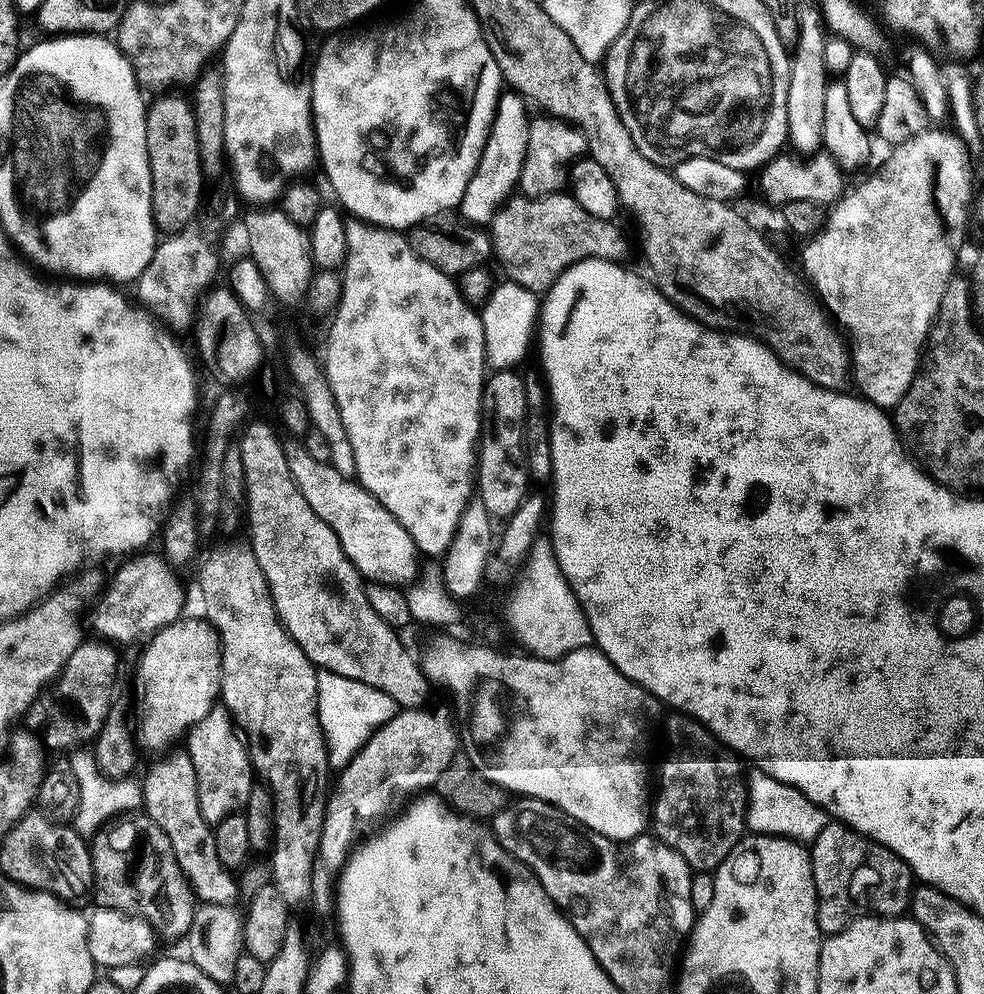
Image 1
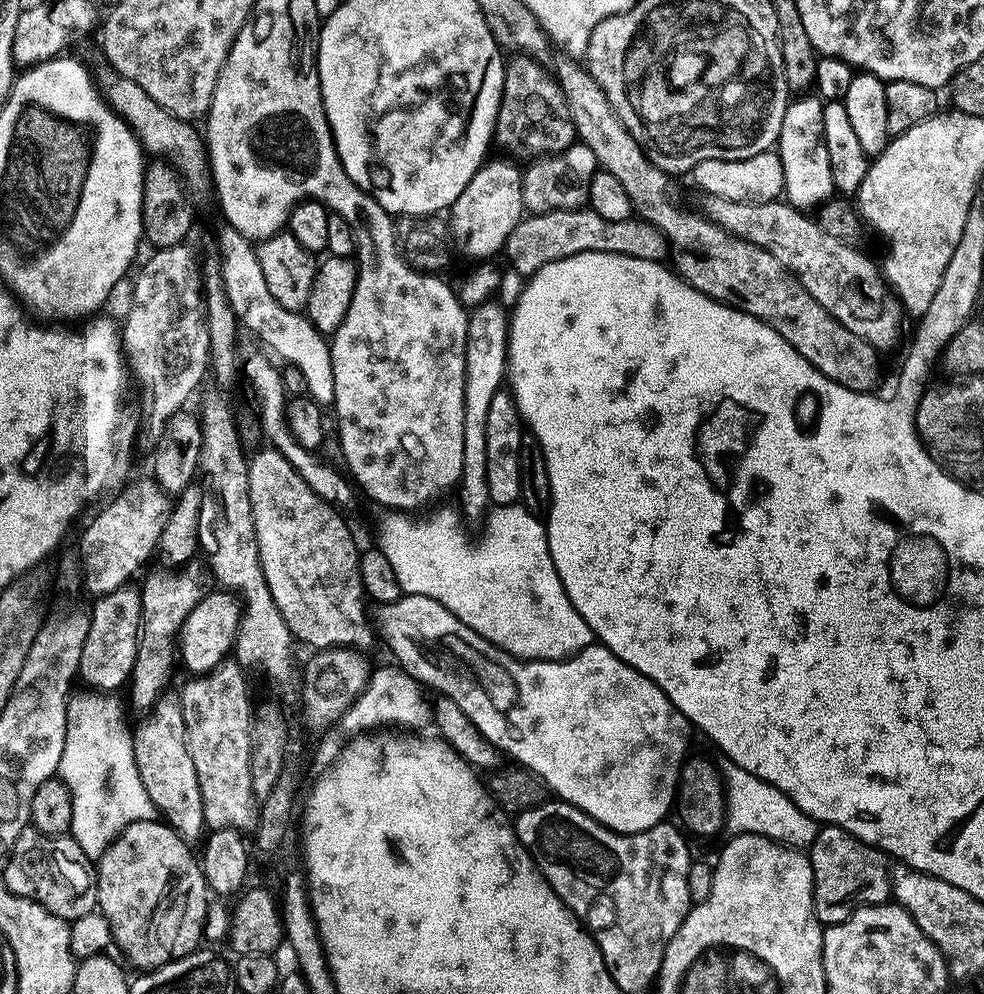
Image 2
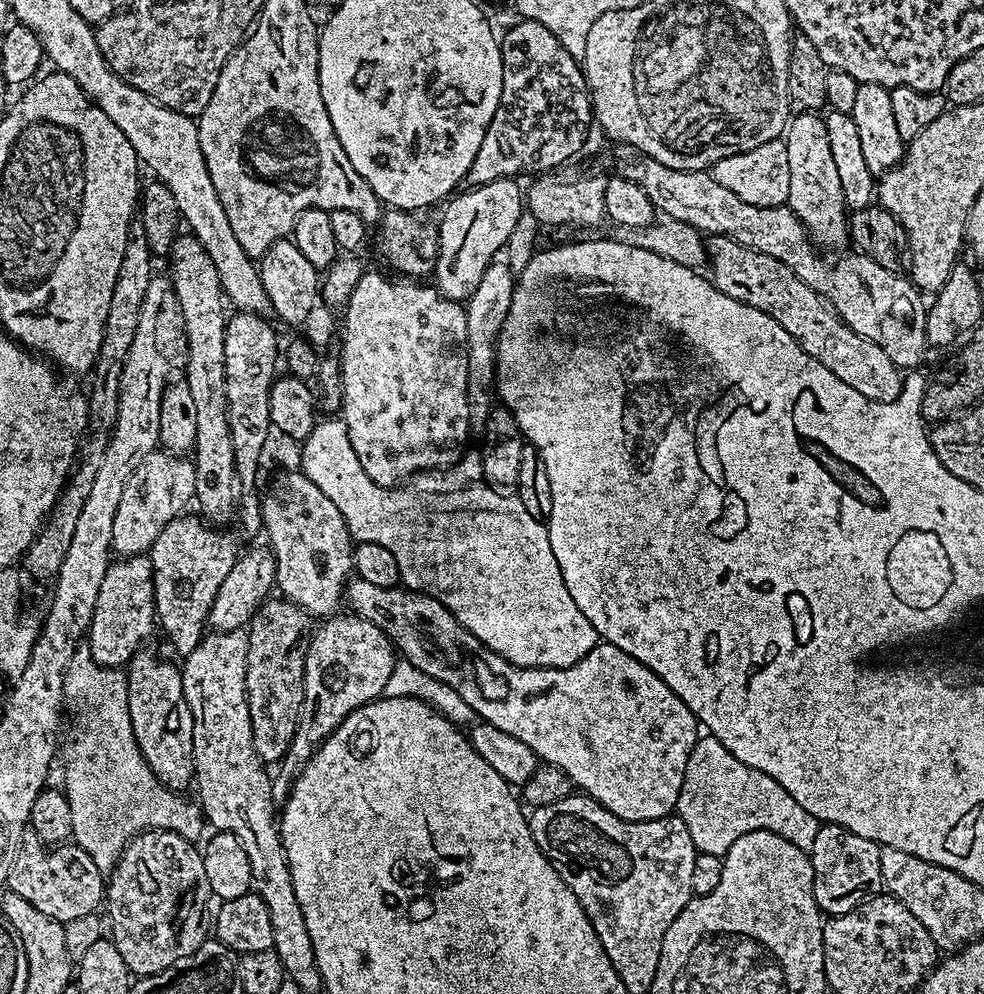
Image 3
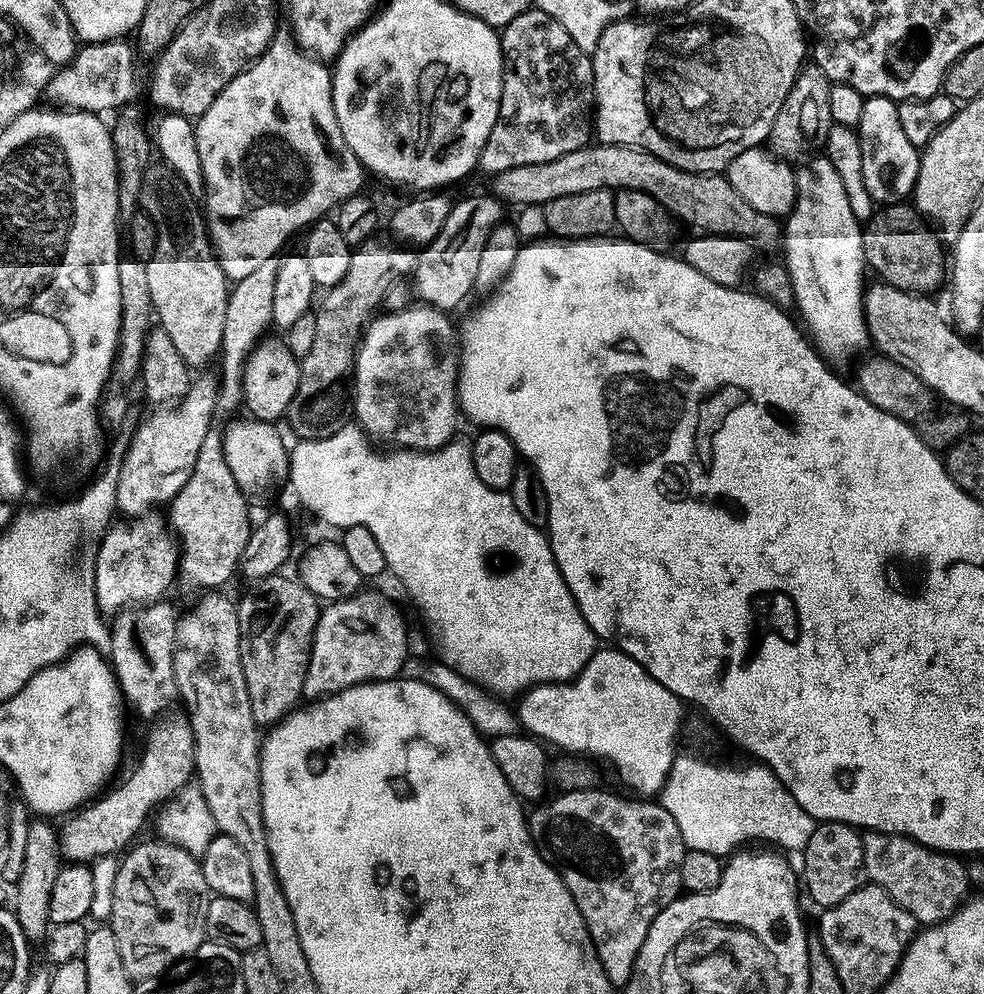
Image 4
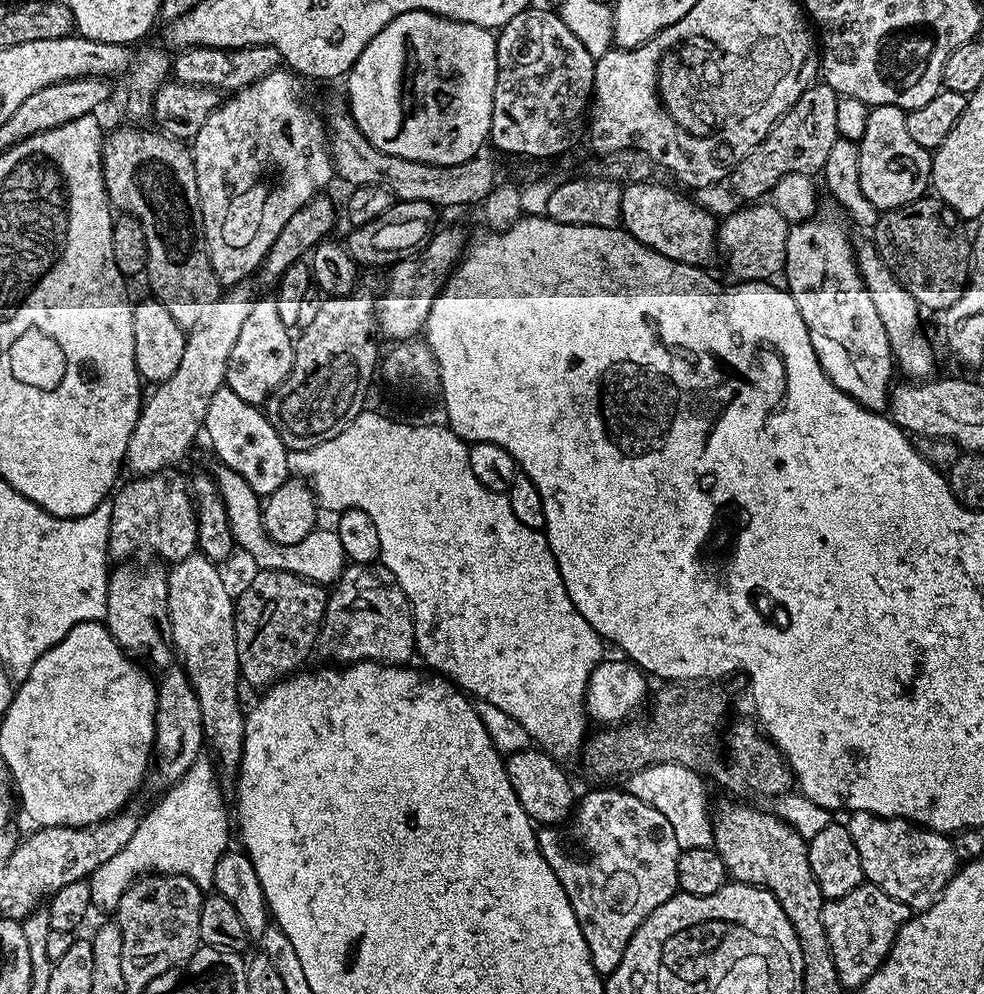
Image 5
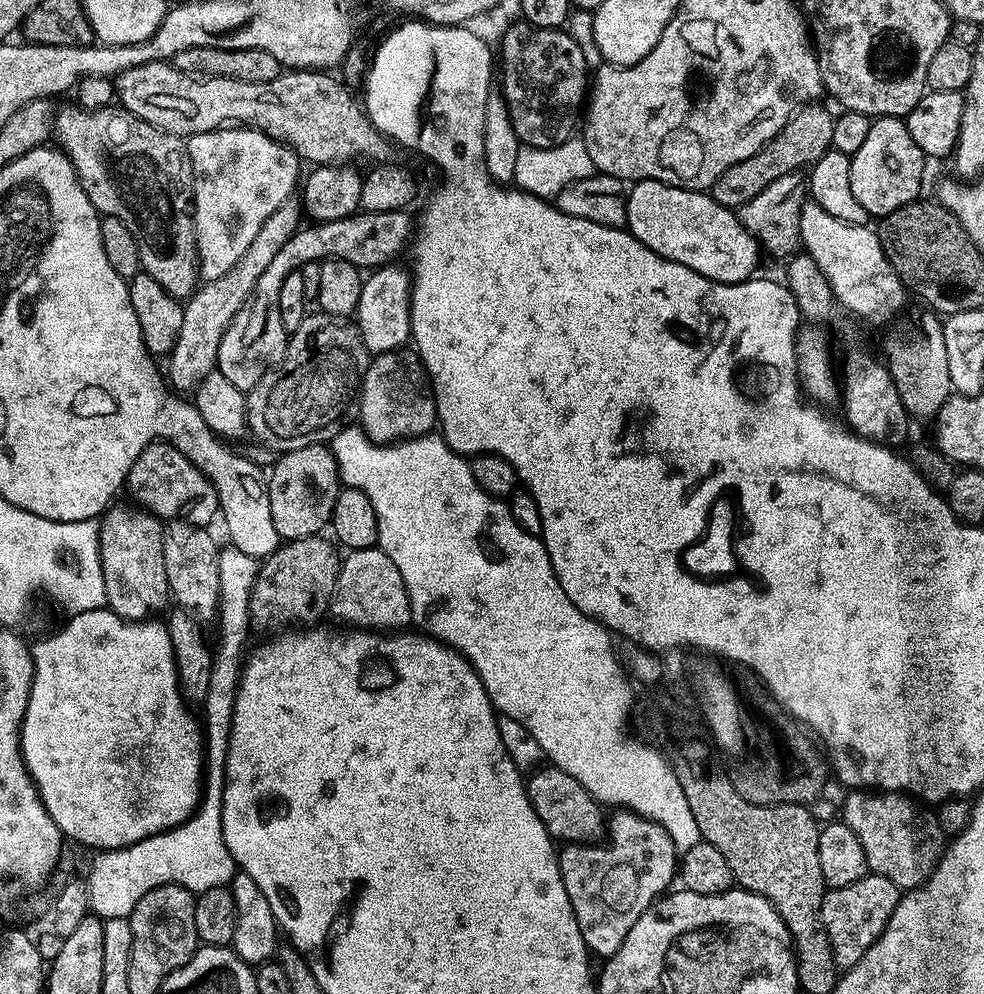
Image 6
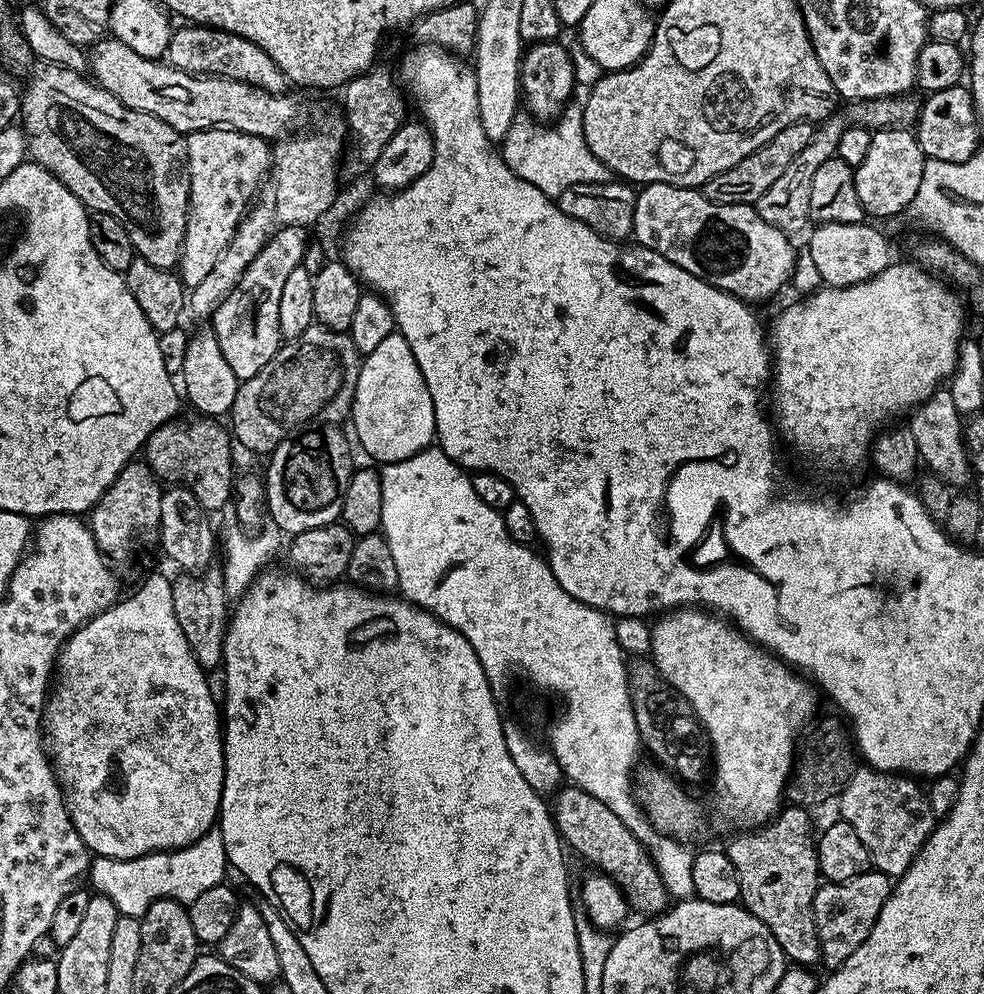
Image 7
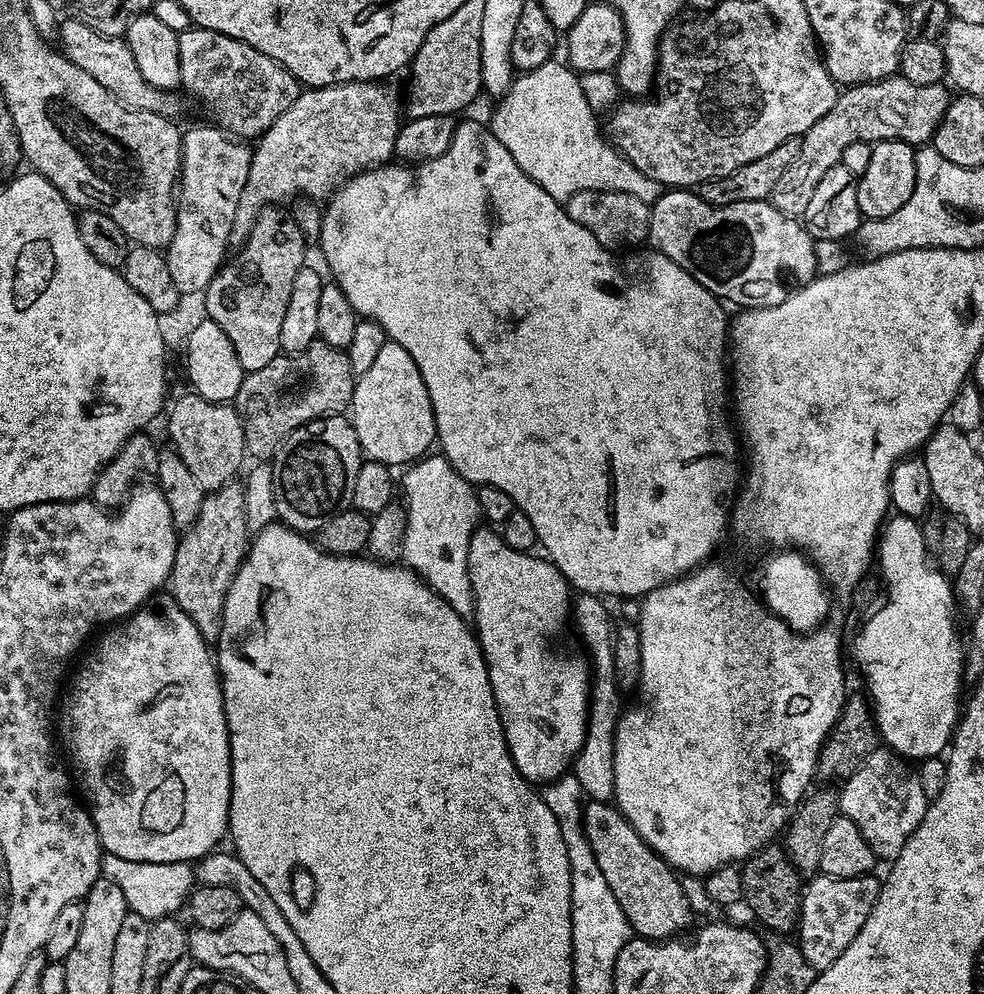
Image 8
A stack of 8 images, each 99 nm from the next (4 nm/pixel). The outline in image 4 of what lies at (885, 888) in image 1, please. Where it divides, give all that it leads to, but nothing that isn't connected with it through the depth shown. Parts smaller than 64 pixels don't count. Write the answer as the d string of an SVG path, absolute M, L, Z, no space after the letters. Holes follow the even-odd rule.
M833 820L817 823L814 834L810 834L810 842L802 849L804 856L804 876L802 872L802 884L808 887L808 896L817 904L817 909L832 908L838 902L842 902L854 890L861 887L862 873L864 870L864 846L862 836L851 824L839 824Z

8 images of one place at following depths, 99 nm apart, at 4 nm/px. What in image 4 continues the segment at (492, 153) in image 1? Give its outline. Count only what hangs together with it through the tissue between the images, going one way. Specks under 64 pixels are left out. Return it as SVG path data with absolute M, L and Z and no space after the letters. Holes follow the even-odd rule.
M491 194L485 196L468 196L465 200L457 199L450 210L450 218L446 218L446 226L434 238L434 242L423 245L419 249L416 258L416 269L410 273L412 288L416 291L415 299L425 304L431 304L432 307L441 310L453 310L471 293L473 294L476 287L475 279L478 275L478 260L482 255L484 243L490 235L491 230L497 224L501 223L500 208L501 201L497 200Z

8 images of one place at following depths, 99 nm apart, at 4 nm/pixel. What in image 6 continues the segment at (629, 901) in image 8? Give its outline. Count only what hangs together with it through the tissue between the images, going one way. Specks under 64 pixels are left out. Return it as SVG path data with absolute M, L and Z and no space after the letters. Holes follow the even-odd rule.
M540 766L527 777L528 797L553 841L564 844L591 844L599 841L606 832L606 812L566 770L555 766Z

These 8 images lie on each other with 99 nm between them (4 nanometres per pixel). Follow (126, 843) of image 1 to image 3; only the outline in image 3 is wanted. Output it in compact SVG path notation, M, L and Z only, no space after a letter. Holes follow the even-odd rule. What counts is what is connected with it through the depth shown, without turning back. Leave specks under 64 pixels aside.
M144 831L140 835L133 837L129 844L125 846L124 853L121 854L120 860L106 880L106 909L108 908L108 916L112 919L110 939L115 944L118 954L122 954L122 962L126 962L129 973L136 978L153 976L170 966L174 966L174 962L178 962L182 958L186 958L198 951L210 936L210 908L208 912L208 900L210 901L211 896L210 882L206 882L204 858L201 849L195 843L187 841L186 838L180 837L177 833L165 831Z

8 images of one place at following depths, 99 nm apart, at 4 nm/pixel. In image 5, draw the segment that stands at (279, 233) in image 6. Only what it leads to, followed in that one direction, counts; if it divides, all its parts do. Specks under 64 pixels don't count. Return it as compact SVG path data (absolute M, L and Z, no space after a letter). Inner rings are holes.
M241 282L229 287L220 299L212 303L208 315L187 333L182 350L182 359L178 362L178 370L170 374L162 383L155 385L151 390L152 397L147 397L146 403L140 409L140 417L134 426L134 434L130 434L128 443L127 467L133 468L136 476L147 476L150 472L171 469L188 452L188 447L196 440L196 435L201 435L207 407L210 398L214 397L220 387L226 384L226 370L230 362L230 350L234 350L234 342L238 342L238 334L242 334L242 325L246 323L252 309L254 293L248 289L247 283Z

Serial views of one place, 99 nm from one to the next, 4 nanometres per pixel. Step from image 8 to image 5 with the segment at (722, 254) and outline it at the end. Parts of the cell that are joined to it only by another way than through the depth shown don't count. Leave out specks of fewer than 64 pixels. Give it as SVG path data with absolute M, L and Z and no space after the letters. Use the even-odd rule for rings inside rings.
M632 182L622 194L621 225L642 246L670 258L674 262L707 265L707 260L718 252L718 220L695 199L683 191L675 192L657 182Z

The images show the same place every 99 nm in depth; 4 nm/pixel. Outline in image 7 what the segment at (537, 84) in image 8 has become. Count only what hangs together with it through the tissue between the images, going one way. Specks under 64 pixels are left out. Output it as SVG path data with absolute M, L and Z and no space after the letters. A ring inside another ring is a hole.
M576 102L569 103L563 115L551 126L537 122L528 114L517 115L502 141L504 161L518 179L530 182L530 186L538 186L542 194L553 198L558 198L570 186L609 183L614 173L590 154L590 146L586 146L586 134L582 130L583 117L584 109Z

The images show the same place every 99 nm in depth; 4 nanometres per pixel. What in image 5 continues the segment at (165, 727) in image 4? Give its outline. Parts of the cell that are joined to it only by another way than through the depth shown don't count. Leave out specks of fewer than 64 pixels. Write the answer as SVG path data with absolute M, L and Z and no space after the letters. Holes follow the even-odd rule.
M183 667L168 668L164 677L159 677L156 689L156 743L154 745L154 772L167 782L183 778L186 770L202 754L206 741L204 738L204 719L202 706L198 704L198 694L184 673ZM132 810L117 812L109 820L103 820L90 826L75 828L74 826L54 826L53 828L35 829L32 836L32 880L31 887L45 888L51 893L56 892L62 886L68 886L70 882L87 880L103 866L110 862L130 838L134 838L134 830L138 823L137 813Z

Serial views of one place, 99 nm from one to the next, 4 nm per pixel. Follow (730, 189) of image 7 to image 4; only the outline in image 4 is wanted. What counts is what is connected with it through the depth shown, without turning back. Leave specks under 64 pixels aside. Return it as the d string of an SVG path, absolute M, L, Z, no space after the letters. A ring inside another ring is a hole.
M812 62L801 68L790 94L786 94L786 102L782 102L782 110L778 110L778 118L774 118L774 126L766 141L773 156L796 162L805 155L803 152L807 148L819 149L823 145L833 126L830 112L832 86L833 83L829 80L828 75L816 63Z

